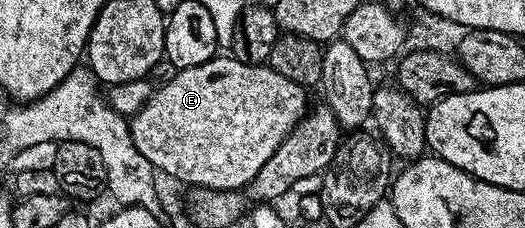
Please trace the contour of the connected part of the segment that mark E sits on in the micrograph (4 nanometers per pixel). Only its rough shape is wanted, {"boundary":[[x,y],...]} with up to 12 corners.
{"boundary":[[235,56],[130,119],[152,169],[243,191],[310,109]]}

